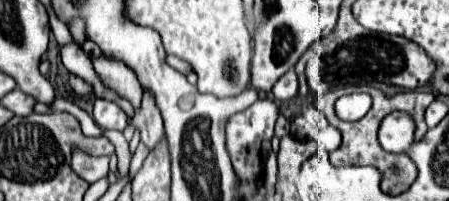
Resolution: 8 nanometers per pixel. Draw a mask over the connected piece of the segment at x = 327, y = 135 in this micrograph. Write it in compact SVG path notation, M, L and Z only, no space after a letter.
M333 126L325 128L325 132L323 132L323 146L325 146L325 150L333 152L335 148L339 148L339 144L341 144L341 132L337 128L333 128Z

